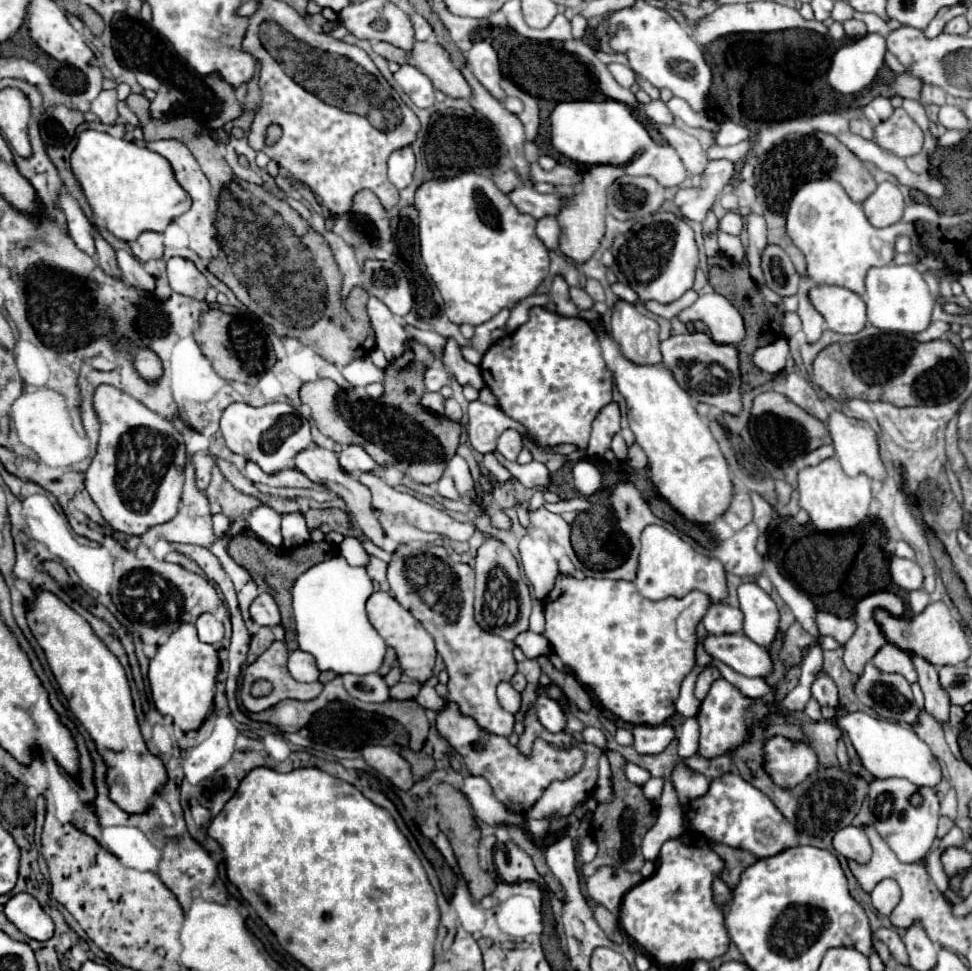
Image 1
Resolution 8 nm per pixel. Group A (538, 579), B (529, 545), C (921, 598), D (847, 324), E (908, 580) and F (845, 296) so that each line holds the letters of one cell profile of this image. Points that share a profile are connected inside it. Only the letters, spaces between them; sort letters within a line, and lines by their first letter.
A B
C
D F
E

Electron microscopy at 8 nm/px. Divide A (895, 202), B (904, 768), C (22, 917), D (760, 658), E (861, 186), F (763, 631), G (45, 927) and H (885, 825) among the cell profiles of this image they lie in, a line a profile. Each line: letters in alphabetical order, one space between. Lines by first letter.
A
B
C G
D
E
F
H

